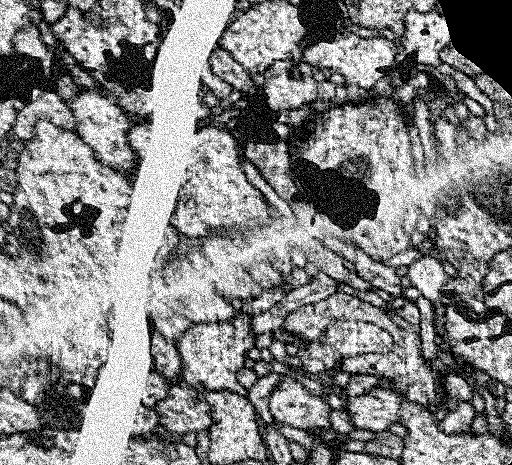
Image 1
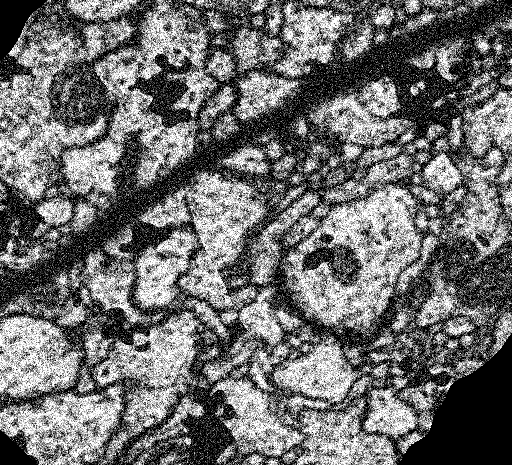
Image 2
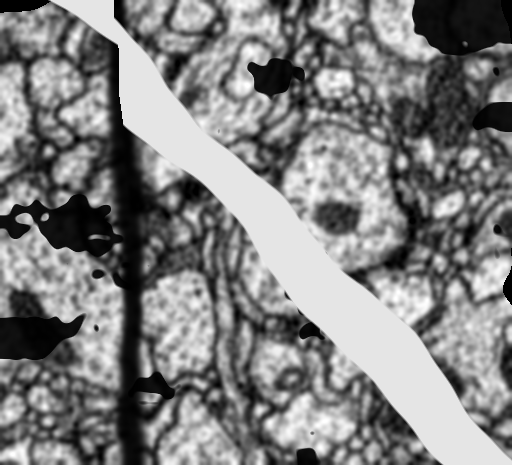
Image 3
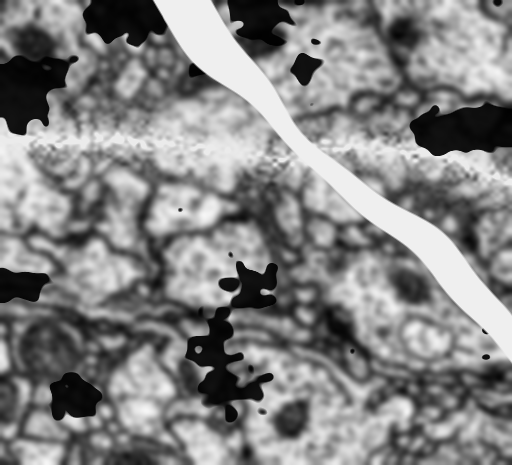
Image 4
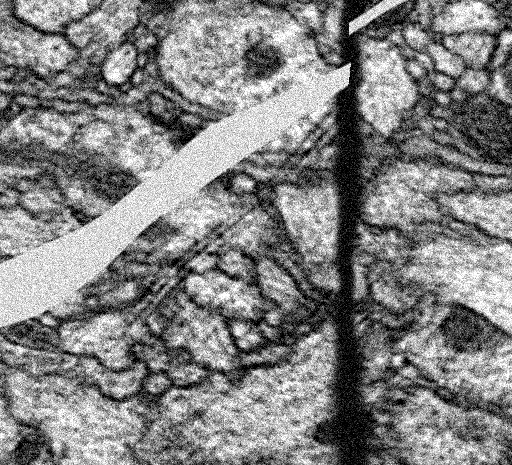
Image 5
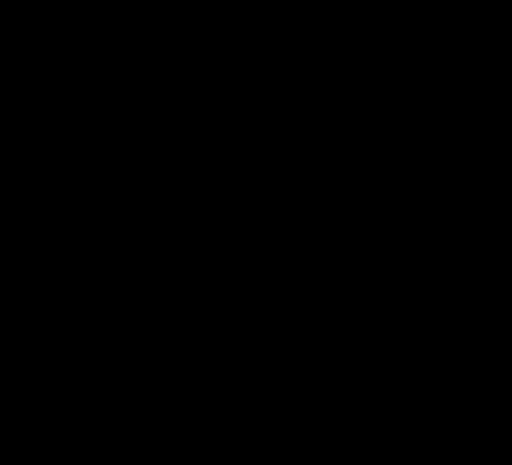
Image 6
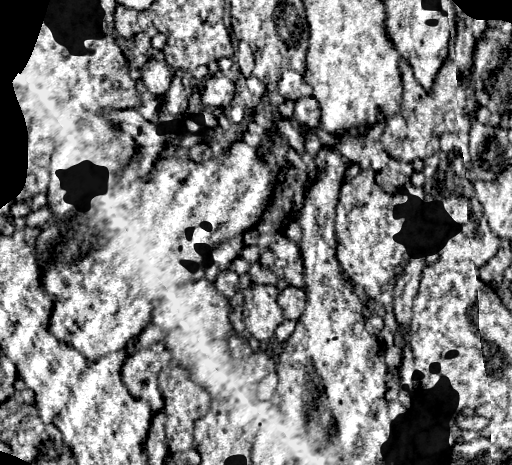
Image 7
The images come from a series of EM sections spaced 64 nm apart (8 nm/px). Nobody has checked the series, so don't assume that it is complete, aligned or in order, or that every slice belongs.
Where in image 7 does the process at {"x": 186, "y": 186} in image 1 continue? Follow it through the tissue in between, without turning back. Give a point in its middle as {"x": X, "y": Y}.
{"x": 376, "y": 234}

